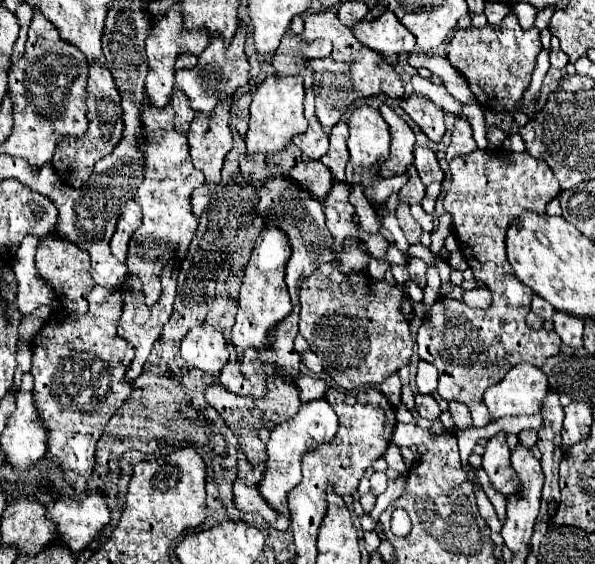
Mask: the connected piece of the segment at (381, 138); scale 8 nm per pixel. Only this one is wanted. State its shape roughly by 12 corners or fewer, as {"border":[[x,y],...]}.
{"border":[[377,108],[349,118],[347,182],[377,204],[405,186],[407,174],[381,178],[389,126]]}

